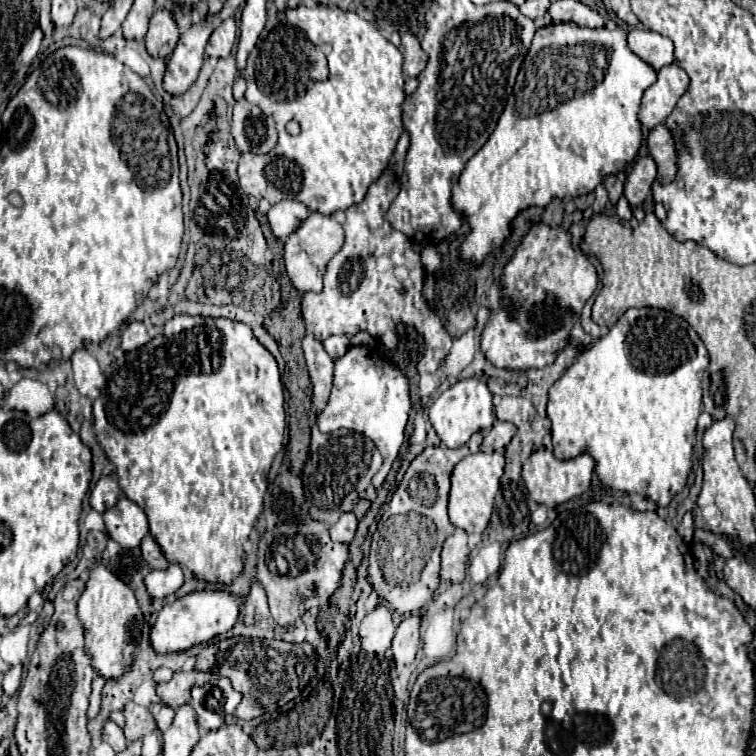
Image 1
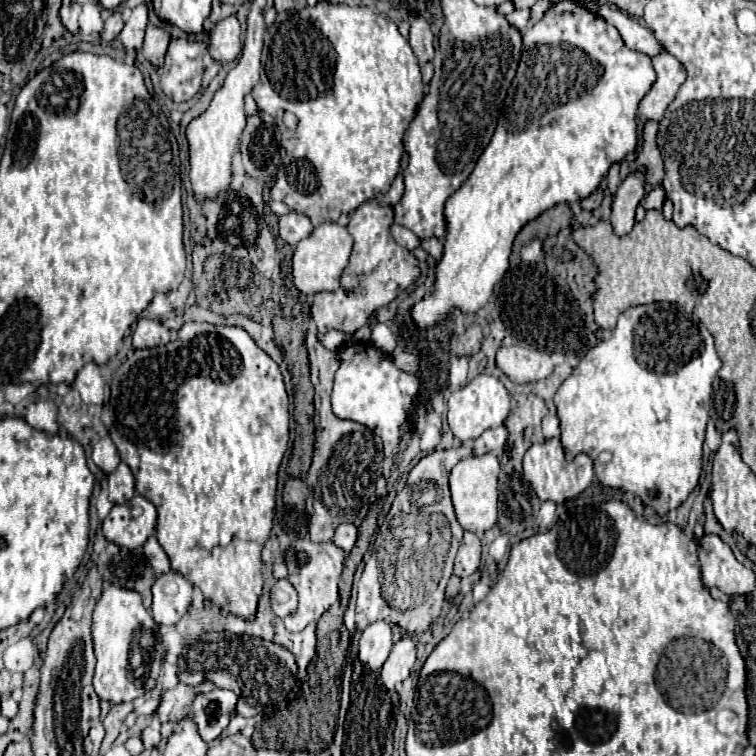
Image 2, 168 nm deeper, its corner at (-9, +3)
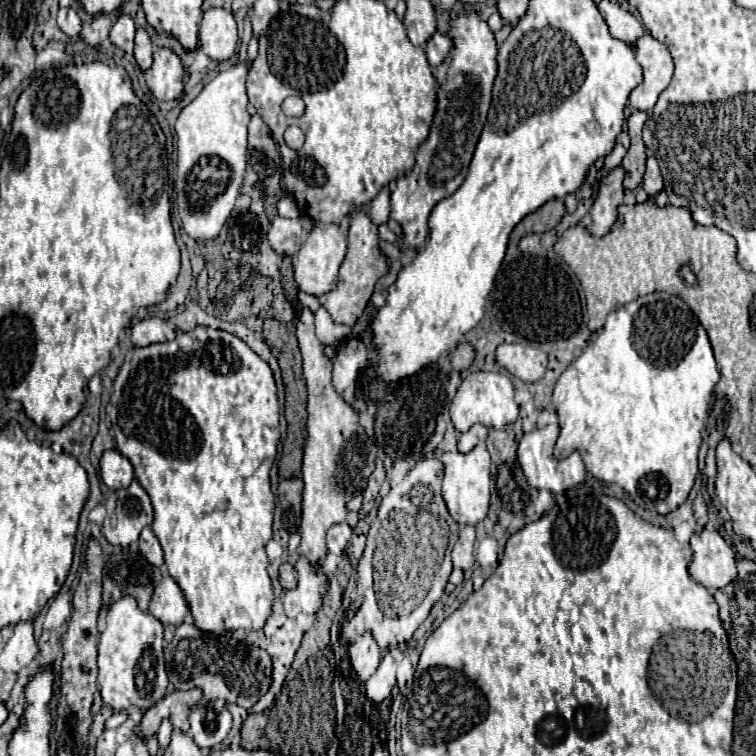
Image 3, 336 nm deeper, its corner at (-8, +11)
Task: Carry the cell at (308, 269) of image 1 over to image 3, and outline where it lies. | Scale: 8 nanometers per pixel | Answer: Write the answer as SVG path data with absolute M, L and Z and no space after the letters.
M315 224L313 230L307 234L307 240L301 246L301 250L293 256L295 282L299 290L311 296L331 292L337 286L337 274L341 262L345 260L345 254L347 254L347 236L341 232L341 228L337 224Z

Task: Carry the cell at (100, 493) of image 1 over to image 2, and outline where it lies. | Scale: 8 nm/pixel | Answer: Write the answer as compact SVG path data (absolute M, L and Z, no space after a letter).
M120 462L118 468L108 474L108 498L114 504L124 504L134 496L134 476L130 468Z

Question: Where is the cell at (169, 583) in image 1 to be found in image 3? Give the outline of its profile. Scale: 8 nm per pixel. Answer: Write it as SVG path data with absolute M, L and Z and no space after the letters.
M165 576L159 582L159 586L153 590L153 596L149 602L149 612L163 624L179 626L187 608L189 608L187 600L185 600L179 584L171 576Z

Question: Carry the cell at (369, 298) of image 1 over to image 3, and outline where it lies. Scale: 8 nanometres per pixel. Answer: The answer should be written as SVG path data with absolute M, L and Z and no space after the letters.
M355 212L351 216L351 228L349 228L349 250L347 256L341 264L341 272L339 272L339 284L335 290L323 294L319 298L321 306L331 314L331 318L339 324L349 324L353 326L357 322L357 318L363 314L369 298L371 298L371 290L375 286L375 282L385 276L389 272L389 260L387 256L381 252L379 246L379 226L371 222L369 214L365 212Z

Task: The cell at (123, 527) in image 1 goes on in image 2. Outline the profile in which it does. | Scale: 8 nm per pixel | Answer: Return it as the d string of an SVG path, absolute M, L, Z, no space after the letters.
M136 494L126 504L116 504L102 522L108 542L124 548L140 548L156 528L156 508L144 496Z

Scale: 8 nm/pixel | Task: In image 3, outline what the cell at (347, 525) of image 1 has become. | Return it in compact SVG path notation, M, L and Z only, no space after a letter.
M347 522L333 524L327 530L327 550L333 554L343 554L349 540L351 540L351 526Z

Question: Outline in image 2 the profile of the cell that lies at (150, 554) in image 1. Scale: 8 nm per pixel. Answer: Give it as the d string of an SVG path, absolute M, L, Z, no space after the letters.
M150 536L148 542L144 544L144 556L150 562L150 566L156 570L156 574L170 572L170 560L168 560L166 552L162 550L162 546L158 544L156 536Z

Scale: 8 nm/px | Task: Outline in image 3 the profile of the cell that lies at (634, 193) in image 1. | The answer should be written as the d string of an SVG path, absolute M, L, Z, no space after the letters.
M619 166L599 184L597 200L591 206L591 224L587 226L589 232L593 232L595 236L611 232L617 224L617 208L623 204L623 194L625 194L623 178L625 170L623 166Z

